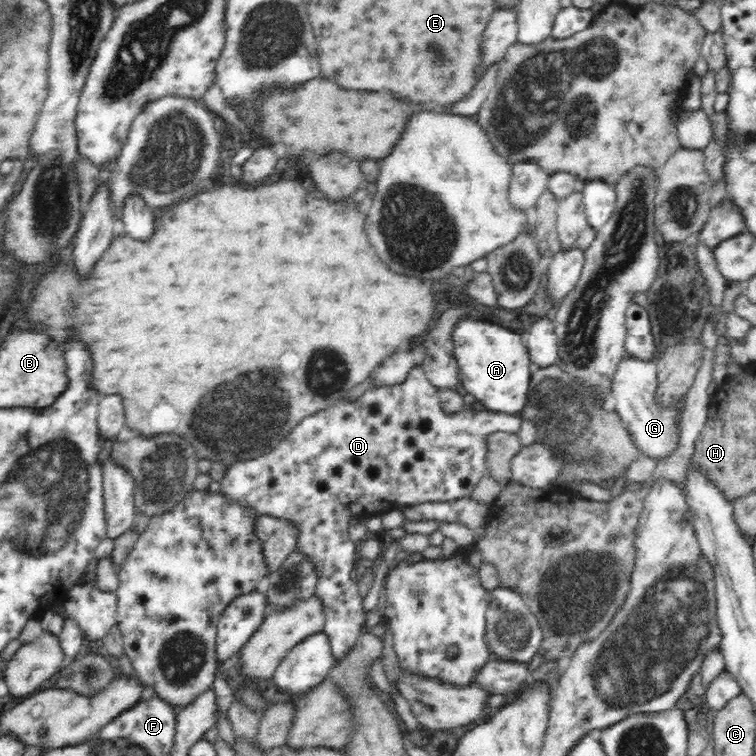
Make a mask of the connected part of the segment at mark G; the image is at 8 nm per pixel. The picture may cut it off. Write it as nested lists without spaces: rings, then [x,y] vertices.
[[[630,355],[624,357],[611,375],[610,396],[614,399],[616,412],[644,455],[658,460],[666,458],[678,442],[678,418],[681,411],[677,404],[668,409],[654,401],[657,386],[657,365],[654,360],[642,360]]]

